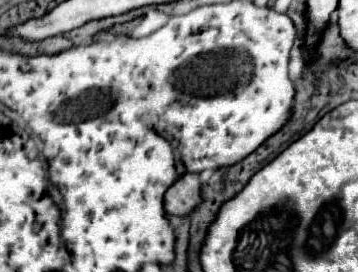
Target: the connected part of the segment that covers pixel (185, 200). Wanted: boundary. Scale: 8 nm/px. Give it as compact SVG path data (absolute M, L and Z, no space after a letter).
M198 174L180 176L164 194L164 208L172 216L186 216L200 202L200 180Z

